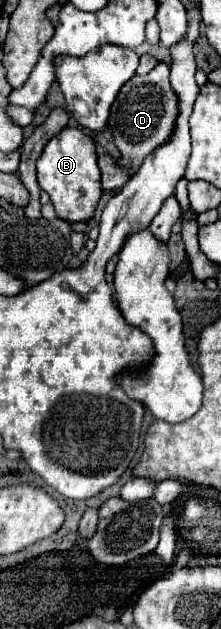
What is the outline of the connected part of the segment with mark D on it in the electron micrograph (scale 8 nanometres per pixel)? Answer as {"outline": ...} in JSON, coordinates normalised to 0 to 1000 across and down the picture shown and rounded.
{"outline":[[[710,100],[701,110],[665,119],[593,122],[538,145],[520,164],[502,167],[493,205],[511,227],[538,237],[538,262],[593,278],[620,275],[638,256],[692,243],[710,234],[747,231],[783,211],[783,192],[801,189],[801,151],[765,132],[765,103]]]}

